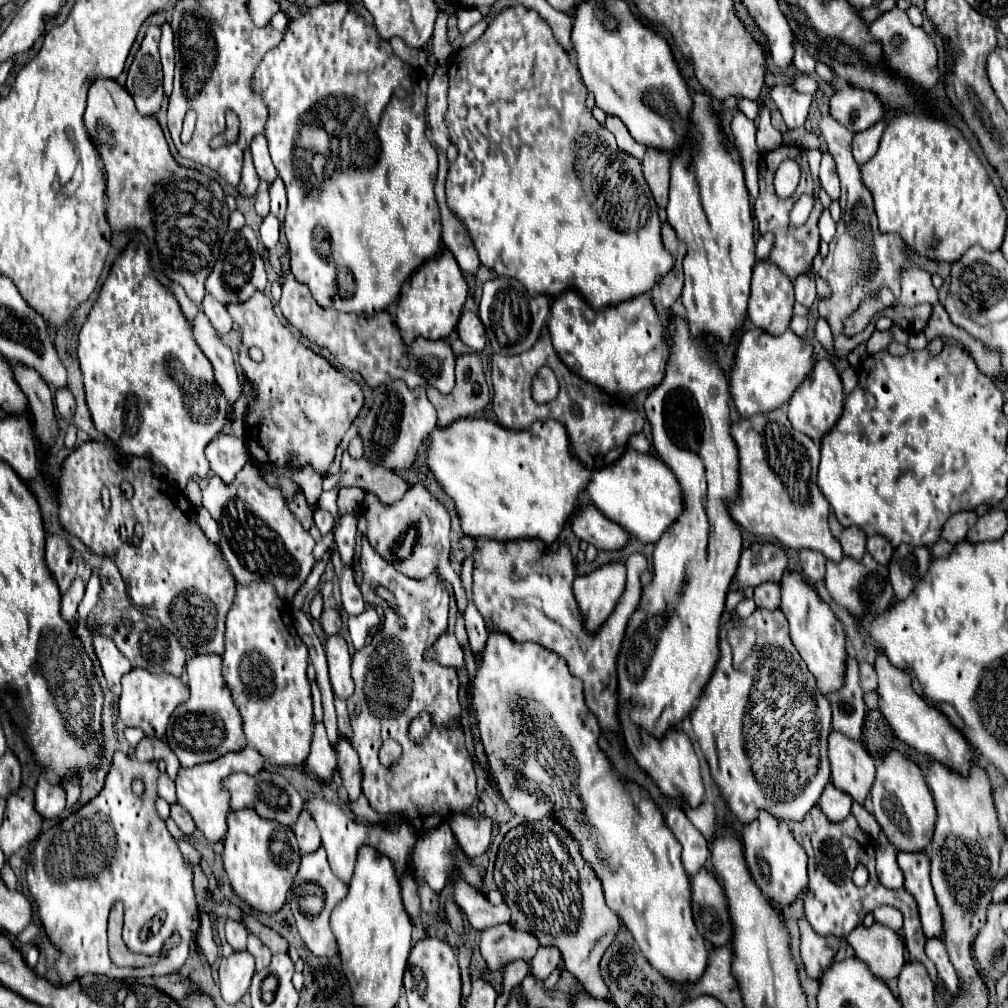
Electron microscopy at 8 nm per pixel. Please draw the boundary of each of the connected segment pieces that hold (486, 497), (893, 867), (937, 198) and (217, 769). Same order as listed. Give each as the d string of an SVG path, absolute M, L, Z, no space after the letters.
M484 417L458 419L446 429L434 429L428 447L428 463L438 483L454 499L464 535L472 539L540 539L546 545L552 545L570 517L578 511L580 493L592 479L592 471L582 467L580 459L574 455L568 431L552 419L534 421L534 425L524 431L506 429Z
M884 833L878 835L880 847L876 851L876 873L882 885L886 885L888 889L902 889L904 881L902 881L902 871L896 863L896 849L890 845L890 841L886 839Z
M926 113L896 115L884 129L878 151L860 165L860 179L872 193L880 229L898 233L914 255L928 257L938 263L954 263L976 243L988 251L996 251L1002 245L1006 211L1002 209L1000 197L968 141L956 127L944 121L938 121Z
M246 747L240 753L226 753L214 761L202 763L202 765L194 765L194 767L180 767L178 777L176 777L176 791L178 791L178 799L180 805L190 811L192 819L196 821L198 831L204 833L204 837L208 841L220 841L226 833L226 815L230 811L230 795L228 791L222 787L222 781L238 771L254 771L260 773L264 771L266 763L260 757L260 753L254 747Z

